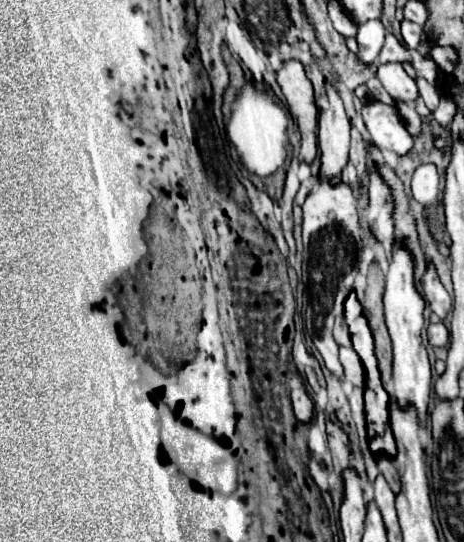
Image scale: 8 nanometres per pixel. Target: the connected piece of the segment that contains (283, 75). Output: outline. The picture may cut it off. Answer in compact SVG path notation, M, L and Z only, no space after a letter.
M287 61L277 73L277 83L287 99L291 115L297 119L301 133L299 161L313 163L317 153L317 105L313 99L311 81L305 77L299 61Z

